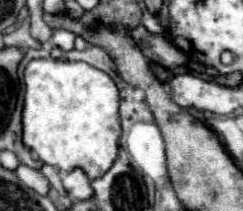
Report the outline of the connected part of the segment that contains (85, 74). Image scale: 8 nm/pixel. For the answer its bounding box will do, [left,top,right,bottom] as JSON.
[22,59,122,179]

